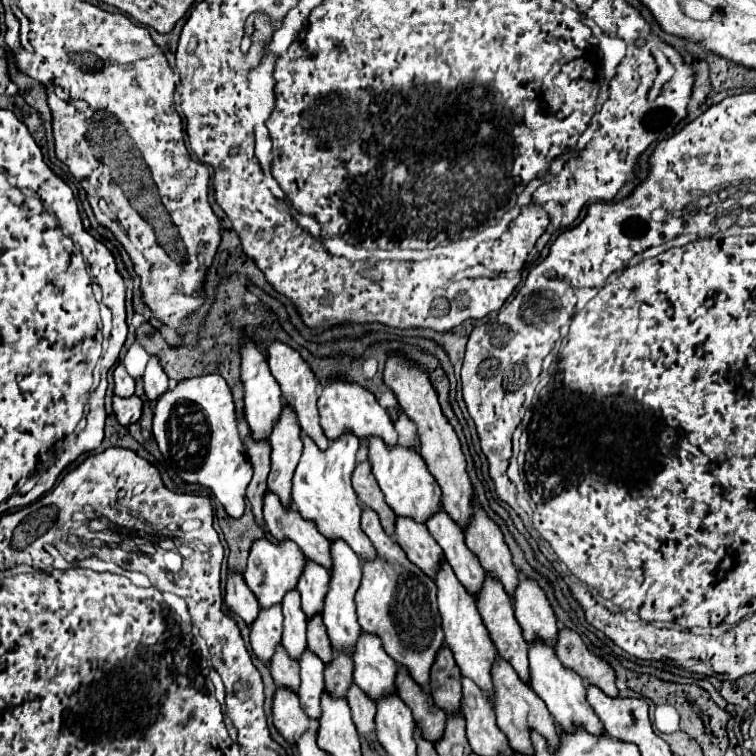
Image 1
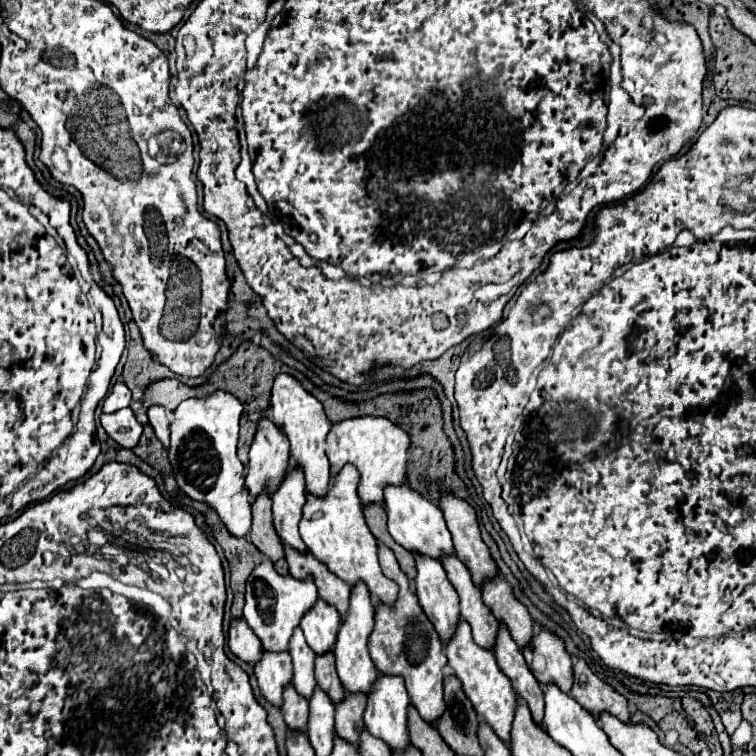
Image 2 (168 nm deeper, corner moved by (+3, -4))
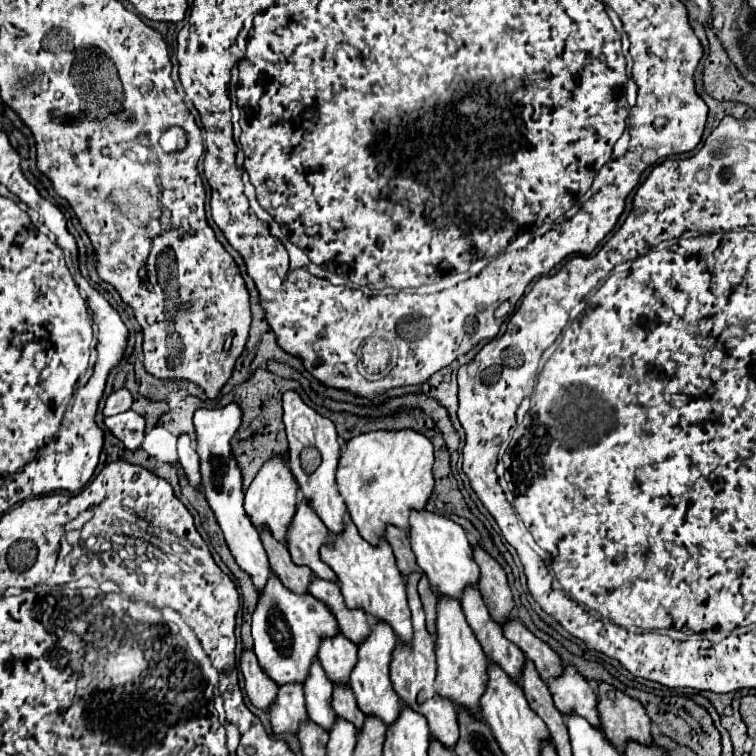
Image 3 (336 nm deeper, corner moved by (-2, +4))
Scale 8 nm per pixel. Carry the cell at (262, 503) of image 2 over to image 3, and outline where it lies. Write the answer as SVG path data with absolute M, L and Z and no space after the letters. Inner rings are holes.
M266 527L260 531L260 539L264 543L268 561L270 561L270 569L282 579L282 583L286 587L290 587L292 591L308 591L308 583L310 583L310 567L304 565L296 565L288 553L288 547L280 541L274 539L274 535L270 531L266 531Z

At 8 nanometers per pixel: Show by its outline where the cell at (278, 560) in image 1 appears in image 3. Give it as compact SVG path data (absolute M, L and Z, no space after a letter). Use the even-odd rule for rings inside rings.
M274 573L268 577L252 613L252 637L254 653L262 659L262 667L266 667L266 673L276 685L290 681L304 683L310 659L316 657L318 651L318 639L322 639L322 635L332 635L334 631L338 631L338 623L324 601L310 593L290 591Z

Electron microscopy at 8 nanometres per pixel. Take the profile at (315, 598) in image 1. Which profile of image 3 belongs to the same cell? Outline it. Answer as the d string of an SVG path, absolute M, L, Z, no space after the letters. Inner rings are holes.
M342 633L320 639L318 657L332 683L346 683L350 667L354 665L354 655L356 655L356 645Z

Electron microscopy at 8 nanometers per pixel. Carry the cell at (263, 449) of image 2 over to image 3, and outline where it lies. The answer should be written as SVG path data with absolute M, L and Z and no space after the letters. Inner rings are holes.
M272 455L258 471L258 475L254 477L254 481L250 483L246 497L244 497L244 509L250 515L250 521L254 523L254 527L268 527L272 531L272 535L278 541L286 541L286 527L294 515L294 507L296 507L296 497L298 497L298 481L294 479L286 457L282 455Z

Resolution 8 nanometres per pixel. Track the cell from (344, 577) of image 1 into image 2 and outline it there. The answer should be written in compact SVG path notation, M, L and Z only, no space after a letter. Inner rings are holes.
M357 583L351 589L351 605L349 605L349 615L347 619L341 623L339 635L337 635L337 643L335 643L335 661L337 661L337 673L339 679L345 687L345 691L361 691L363 695L367 695L375 681L377 681L377 669L369 657L369 635L373 631L373 615L375 615L375 607L369 599L369 591L365 587L365 583Z

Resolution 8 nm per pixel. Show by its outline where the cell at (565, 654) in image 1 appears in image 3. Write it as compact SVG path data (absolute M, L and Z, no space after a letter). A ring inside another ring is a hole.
M606 681L596 683L596 695L600 727L618 749L622 749L626 739L638 739L642 743L652 741L650 717L646 715L640 701L628 697Z

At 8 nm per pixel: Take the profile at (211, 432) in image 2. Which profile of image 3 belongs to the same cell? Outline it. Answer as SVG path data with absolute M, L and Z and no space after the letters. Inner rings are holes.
M236 401L228 403L222 409L196 409L194 411L194 429L196 429L196 453L200 457L200 475L202 475L202 491L206 495L206 501L210 503L218 525L224 533L224 539L238 561L238 565L254 579L256 589L262 589L262 583L266 583L270 575L268 557L262 547L262 541L258 537L258 531L254 525L250 525L250 519L242 507L244 491L242 491L242 471L238 461L232 453L232 437L242 425L242 409Z

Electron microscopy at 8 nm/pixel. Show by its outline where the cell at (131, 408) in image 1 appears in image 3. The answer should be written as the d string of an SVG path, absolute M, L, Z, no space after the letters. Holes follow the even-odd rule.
M132 409L106 417L104 425L126 445L126 449L138 449L144 441L144 417Z

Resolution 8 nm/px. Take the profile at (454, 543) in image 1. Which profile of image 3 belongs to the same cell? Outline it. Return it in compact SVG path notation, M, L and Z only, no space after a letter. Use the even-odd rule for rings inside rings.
M466 587L462 593L462 599L460 599L460 605L468 619L468 625L472 627L472 631L476 633L476 639L480 641L480 645L484 649L486 657L490 661L498 663L500 667L504 667L506 673L518 681L522 663L524 663L524 653L502 635L502 629L490 617L480 591L476 587Z

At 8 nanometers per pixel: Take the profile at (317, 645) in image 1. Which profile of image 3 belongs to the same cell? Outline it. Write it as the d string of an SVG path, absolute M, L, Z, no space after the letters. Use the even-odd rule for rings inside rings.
M334 685L334 693L332 693L332 707L336 711L338 717L344 717L348 721L352 721L358 729L358 723L362 723L362 711L358 709L356 705L356 699L354 699L354 693L348 685Z

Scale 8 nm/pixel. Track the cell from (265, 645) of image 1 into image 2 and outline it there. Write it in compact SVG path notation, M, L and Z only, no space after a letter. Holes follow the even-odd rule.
M263 651L263 659L255 667L255 677L261 689L261 695L281 709L283 689L293 681L293 665L289 653L267 653Z

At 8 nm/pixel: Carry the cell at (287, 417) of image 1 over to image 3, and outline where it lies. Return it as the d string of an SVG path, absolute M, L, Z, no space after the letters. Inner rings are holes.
M302 499L286 531L288 551L294 557L294 563L308 565L314 575L326 581L336 581L334 571L330 571L330 567L326 567L326 563L320 559L320 547L322 543L326 543L326 535L326 525L310 507L310 501Z

